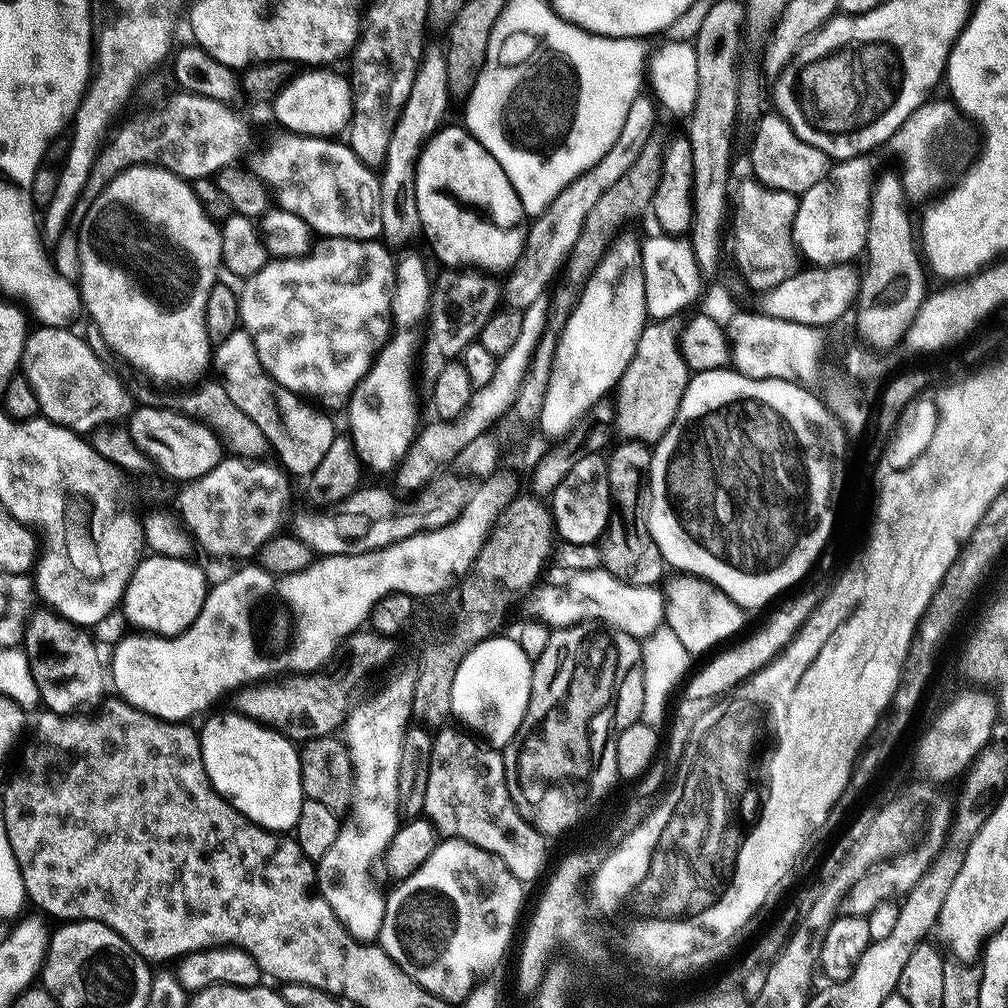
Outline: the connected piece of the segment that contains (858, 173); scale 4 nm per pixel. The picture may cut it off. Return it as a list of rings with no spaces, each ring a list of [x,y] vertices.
[[[857,158],[843,161],[844,172],[829,171],[828,179],[810,186],[810,190],[802,193],[797,201],[794,222],[792,223],[792,245],[795,251],[805,256],[809,265],[817,268],[844,266],[866,248],[866,232],[868,226],[868,198],[870,195],[870,176],[868,180],[867,159]]]

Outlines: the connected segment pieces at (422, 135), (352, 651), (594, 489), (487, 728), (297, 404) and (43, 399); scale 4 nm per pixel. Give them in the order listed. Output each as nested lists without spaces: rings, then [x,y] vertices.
[[[425,47],[418,70],[414,74],[414,86],[410,86],[410,98],[406,98],[406,106],[402,106],[402,114],[394,126],[394,134],[390,134],[390,146],[386,146],[386,158],[379,173],[383,239],[389,245],[404,244],[413,233],[420,232],[418,202],[414,194],[416,159],[420,156],[425,142],[445,123],[448,100],[450,101],[450,93],[444,48]]]
[[[373,630],[352,633],[344,641],[344,665],[336,676],[324,674],[298,674],[285,682],[272,682],[265,686],[250,686],[235,697],[235,711],[252,720],[275,728],[293,742],[313,740],[319,736],[331,736],[343,729],[348,713],[353,707],[352,691],[359,686],[375,668],[380,668],[396,652],[397,641],[391,636],[382,636]]]
[[[600,454],[577,455],[570,474],[558,482],[550,497],[556,536],[565,544],[596,544],[605,530],[612,513],[608,461]]]
[[[497,634],[466,654],[451,686],[453,717],[463,727],[484,739],[489,747],[502,750],[513,740],[529,705],[533,661],[515,637]]]
[[[237,330],[215,345],[211,367],[214,369],[215,379],[219,380],[226,394],[230,394],[234,406],[238,406],[238,410],[242,410],[242,414],[246,414],[246,418],[250,418],[250,422],[254,422],[254,426],[258,426],[258,430],[266,434],[269,449],[273,453],[276,451],[275,459],[285,472],[293,477],[303,478],[318,470],[318,462],[326,458],[326,450],[330,450],[335,442],[338,429],[332,425],[332,420],[328,417],[331,415],[327,411],[313,406],[307,399],[286,390],[286,386],[274,382],[262,362],[258,362],[258,350],[254,350],[250,333]]]
[[[36,326],[29,331],[24,343],[24,353],[20,359],[22,374],[34,386],[34,394],[38,394],[40,416],[51,424],[69,428],[77,434],[91,434],[98,428],[115,425],[123,421],[133,411],[134,400],[124,389],[125,381],[105,361],[96,357],[94,350],[84,341],[83,335],[72,333],[71,327],[46,328]]]

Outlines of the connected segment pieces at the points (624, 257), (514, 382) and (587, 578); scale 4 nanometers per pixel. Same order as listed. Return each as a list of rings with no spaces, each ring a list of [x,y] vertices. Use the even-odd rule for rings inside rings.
[[[624,234],[610,245],[608,253],[596,267],[594,274],[590,274],[562,330],[550,370],[550,386],[546,386],[546,402],[542,402],[539,431],[544,431],[548,436],[556,436],[555,438],[567,436],[581,420],[587,417],[588,411],[599,400],[605,399],[615,389],[620,383],[626,366],[630,366],[630,358],[634,358],[638,338],[649,320],[644,275],[640,266],[640,247],[637,241],[632,241],[628,234]]]
[[[547,299],[538,302],[530,302],[528,308],[523,309],[522,330],[511,350],[496,361],[494,378],[486,386],[475,389],[468,403],[468,409],[460,415],[459,419],[448,423],[444,420],[433,419],[432,424],[425,423],[420,430],[411,450],[404,456],[403,463],[395,471],[396,484],[400,488],[416,488],[423,490],[454,462],[454,458],[466,446],[466,442],[474,442],[474,438],[485,435],[499,421],[502,414],[514,402],[518,394],[518,386],[522,384],[522,378],[526,378],[526,370],[530,364],[530,358],[538,344],[538,338],[542,336],[542,330],[546,326],[546,314],[548,313]]]
[[[603,566],[578,572],[567,577],[561,588],[537,587],[535,615],[544,621],[549,629],[565,628],[570,624],[579,624],[581,620],[595,620],[609,628],[617,628],[637,638],[650,636],[659,631],[665,623],[664,594],[656,586],[630,586],[614,574],[607,572]]]

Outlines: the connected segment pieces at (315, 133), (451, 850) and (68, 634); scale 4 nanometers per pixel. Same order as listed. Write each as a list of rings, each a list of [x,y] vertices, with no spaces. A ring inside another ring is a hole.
[[[324,66],[300,70],[293,80],[285,79],[271,101],[272,112],[282,129],[297,136],[332,138],[343,133],[352,119],[352,86],[338,73]]]
[[[444,838],[437,843],[434,854],[430,854],[430,858],[426,858],[426,862],[422,862],[422,866],[418,866],[418,870],[414,870],[414,874],[399,881],[395,887],[396,889],[393,892],[389,891],[386,896],[386,914],[382,918],[382,930],[378,941],[380,947],[397,967],[401,968],[422,990],[430,993],[431,996],[436,996],[439,1000],[445,1000],[449,1006],[459,1005],[471,994],[478,981],[491,973],[488,971],[507,954],[508,943],[512,940],[512,931],[516,928],[516,919],[520,916],[520,907],[524,904],[525,885],[518,878],[514,878],[514,874],[510,874],[507,866],[494,854],[465,840]]]
[[[33,611],[24,631],[22,647],[36,683],[39,703],[47,711],[68,718],[105,699],[106,664],[100,661],[101,649],[87,627],[72,624],[51,611],[43,611]]]

